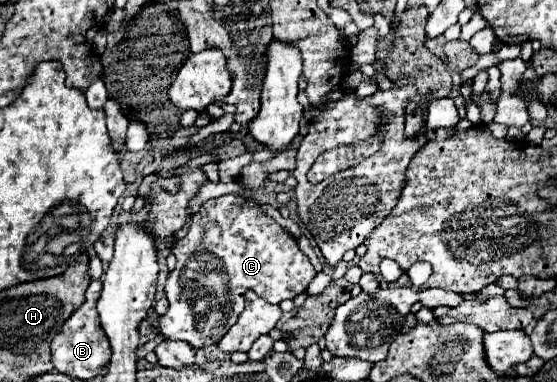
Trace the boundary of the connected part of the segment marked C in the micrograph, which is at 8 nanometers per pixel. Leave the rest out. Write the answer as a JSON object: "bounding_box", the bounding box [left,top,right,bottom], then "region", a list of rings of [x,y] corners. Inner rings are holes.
{"bounding_box":[154,195,316,347],"region":[[[236,195],[208,199],[200,207],[198,215],[196,213],[192,215],[186,237],[174,243],[172,253],[178,263],[176,269],[168,275],[168,281],[164,285],[170,307],[164,317],[158,317],[154,321],[154,325],[160,329],[160,333],[166,339],[182,339],[192,347],[206,347],[218,343],[218,339],[226,333],[226,329],[230,329],[230,325],[234,325],[234,321],[242,313],[244,293],[248,289],[254,289],[268,303],[280,303],[282,299],[294,299],[298,293],[306,291],[306,287],[316,275],[312,263],[300,251],[297,239],[290,237],[286,231],[282,231],[280,225],[276,225],[270,217],[266,217],[256,203],[252,201],[248,203]],[[274,241],[282,247],[272,249]]]}

